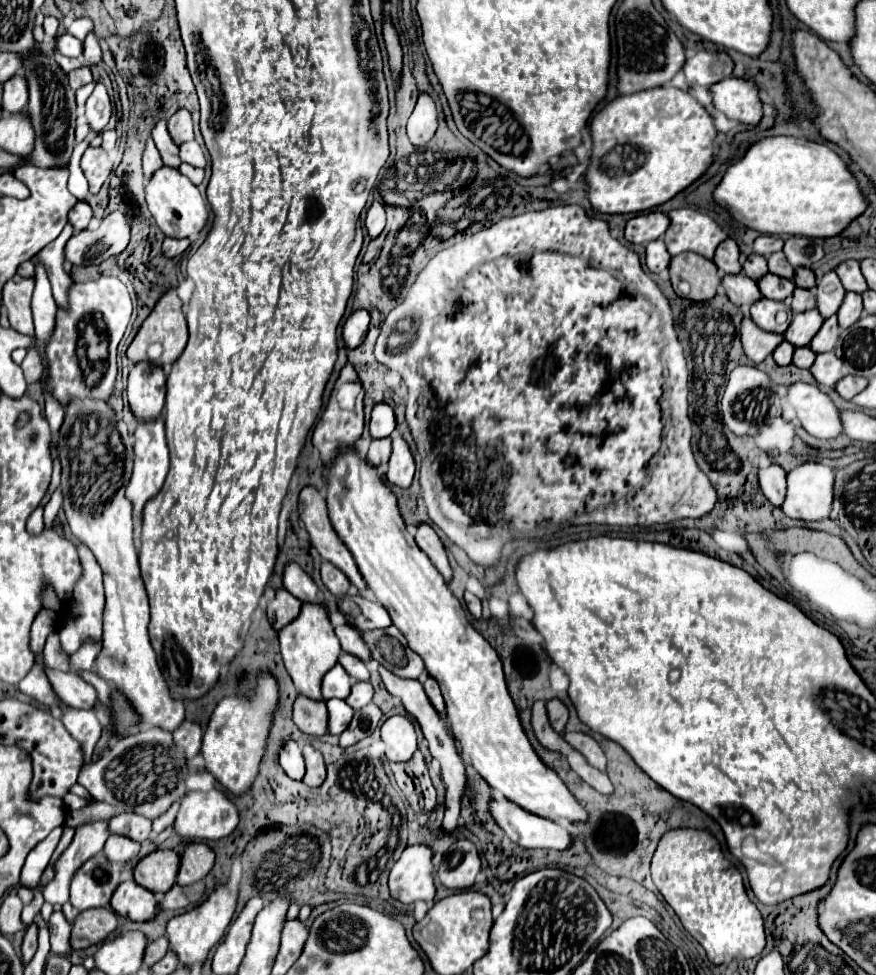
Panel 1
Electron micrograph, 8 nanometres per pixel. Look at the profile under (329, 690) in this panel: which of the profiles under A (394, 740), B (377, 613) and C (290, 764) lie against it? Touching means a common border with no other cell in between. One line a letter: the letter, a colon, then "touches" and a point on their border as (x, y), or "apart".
A: apart
B: apart
C: apart

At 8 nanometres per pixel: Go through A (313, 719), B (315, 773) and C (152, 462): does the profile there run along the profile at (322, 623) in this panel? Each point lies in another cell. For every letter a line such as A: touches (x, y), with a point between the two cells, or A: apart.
A: touches (311, 698)
B: apart
C: apart

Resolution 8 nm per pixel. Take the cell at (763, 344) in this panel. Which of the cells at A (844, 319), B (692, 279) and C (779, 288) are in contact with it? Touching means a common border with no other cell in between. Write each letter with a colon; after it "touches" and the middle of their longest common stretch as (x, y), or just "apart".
A: apart
B: apart
C: apart

